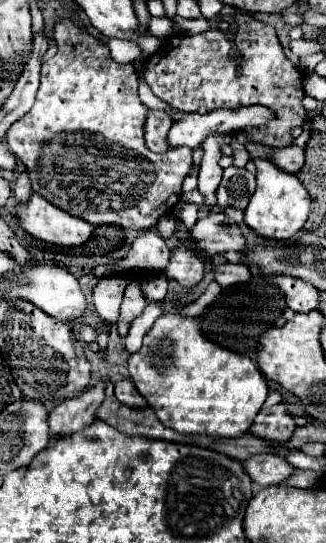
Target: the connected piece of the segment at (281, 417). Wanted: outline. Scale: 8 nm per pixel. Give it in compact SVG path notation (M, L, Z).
M277 403L269 409L261 409L255 417L255 423L251 427L251 433L255 433L261 439L273 441L273 443L285 443L291 433L295 431L295 421L287 411L285 403Z

